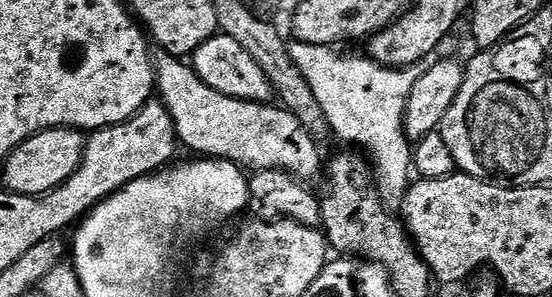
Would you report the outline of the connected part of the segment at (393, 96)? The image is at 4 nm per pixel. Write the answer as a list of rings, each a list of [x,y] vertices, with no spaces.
[[[294,41],[289,47],[289,55],[295,60],[299,72],[311,84],[311,92],[315,92],[315,100],[323,108],[323,114],[329,121],[332,137],[342,138],[345,144],[353,148],[360,148],[371,159],[375,171],[377,190],[381,194],[381,203],[389,210],[400,211],[405,192],[411,185],[413,169],[413,152],[409,138],[405,135],[405,109],[407,100],[411,96],[411,88],[415,88],[417,78],[427,72],[439,61],[437,54],[423,56],[415,66],[381,66],[368,56],[360,58],[357,54],[340,54],[340,49],[332,46],[312,46],[306,42]]]

